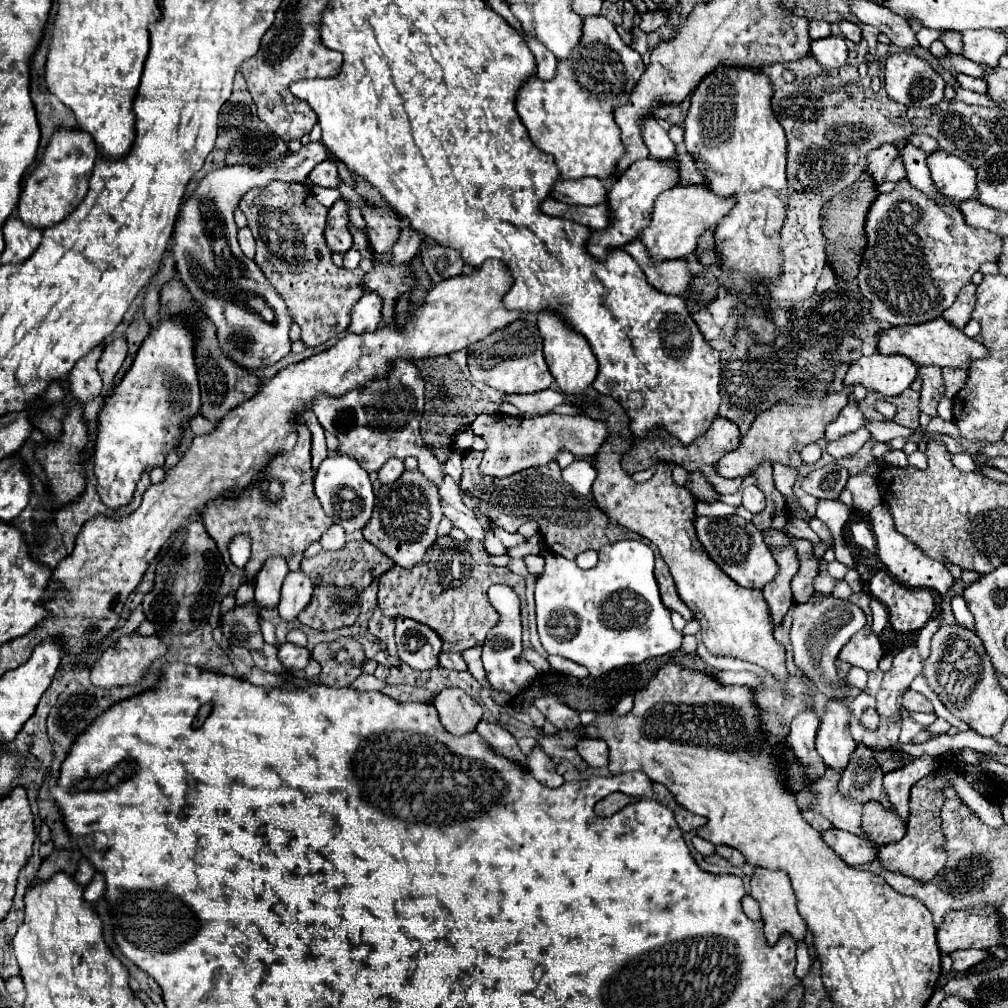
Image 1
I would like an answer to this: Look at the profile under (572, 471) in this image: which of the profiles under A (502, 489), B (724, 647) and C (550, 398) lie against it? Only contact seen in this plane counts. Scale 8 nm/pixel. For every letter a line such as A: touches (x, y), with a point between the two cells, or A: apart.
A: touches (571, 486)
B: touches (594, 479)
C: apart

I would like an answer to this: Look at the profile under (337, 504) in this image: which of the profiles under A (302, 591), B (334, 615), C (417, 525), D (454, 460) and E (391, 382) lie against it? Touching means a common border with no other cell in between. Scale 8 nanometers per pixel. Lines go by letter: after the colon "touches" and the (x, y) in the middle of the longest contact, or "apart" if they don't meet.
A: apart
B: apart
C: touches (372, 512)
D: apart
E: touches (355, 459)

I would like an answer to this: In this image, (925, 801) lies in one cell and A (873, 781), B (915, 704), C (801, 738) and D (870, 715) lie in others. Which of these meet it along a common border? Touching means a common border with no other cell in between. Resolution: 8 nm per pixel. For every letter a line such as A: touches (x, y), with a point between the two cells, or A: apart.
A: apart
B: apart
C: apart
D: apart

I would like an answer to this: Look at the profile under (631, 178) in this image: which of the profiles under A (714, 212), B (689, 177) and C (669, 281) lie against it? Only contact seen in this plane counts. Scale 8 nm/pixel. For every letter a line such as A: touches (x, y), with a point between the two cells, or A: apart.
A: touches (653, 207)
B: touches (679, 169)
C: touches (630, 240)

